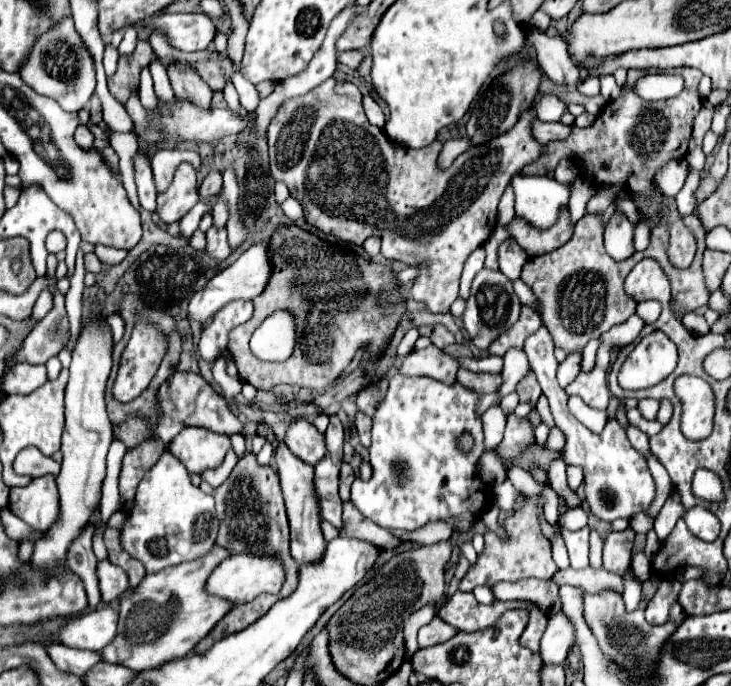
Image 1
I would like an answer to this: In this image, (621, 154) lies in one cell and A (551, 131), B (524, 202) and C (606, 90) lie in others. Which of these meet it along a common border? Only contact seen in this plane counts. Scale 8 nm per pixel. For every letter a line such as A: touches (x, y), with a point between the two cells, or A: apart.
A: touches (560, 140)
B: touches (533, 174)
C: touches (617, 97)

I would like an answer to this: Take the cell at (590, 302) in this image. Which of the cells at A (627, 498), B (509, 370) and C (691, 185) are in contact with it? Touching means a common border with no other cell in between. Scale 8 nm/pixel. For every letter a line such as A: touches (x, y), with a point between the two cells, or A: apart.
A: touches (549, 333)
B: apart
C: touches (687, 214)

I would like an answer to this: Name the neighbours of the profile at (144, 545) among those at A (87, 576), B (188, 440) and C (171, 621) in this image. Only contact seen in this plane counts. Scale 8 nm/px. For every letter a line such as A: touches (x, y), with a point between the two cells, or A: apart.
A: apart
B: touches (178, 459)
C: touches (182, 562)

